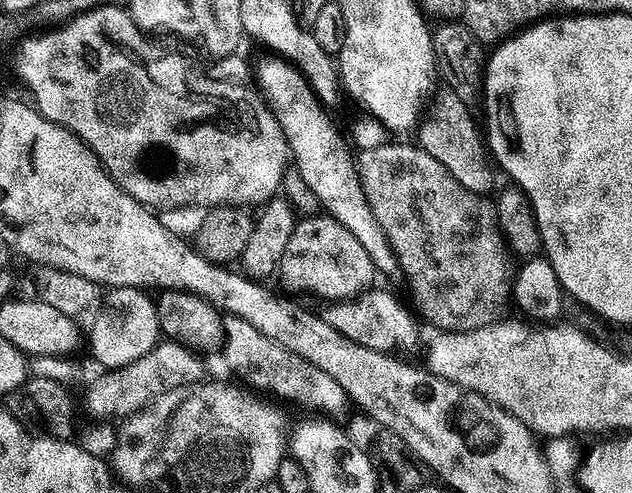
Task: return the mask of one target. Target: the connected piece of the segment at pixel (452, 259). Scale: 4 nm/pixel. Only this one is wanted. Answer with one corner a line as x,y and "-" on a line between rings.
391,141
366,147
359,152
358,176
370,209
386,233
390,249
400,263
402,279
412,290
415,310
425,315
441,332
473,331
495,323
510,307
514,267
508,264
506,246
493,204
458,183
430,153
408,147
395,147

